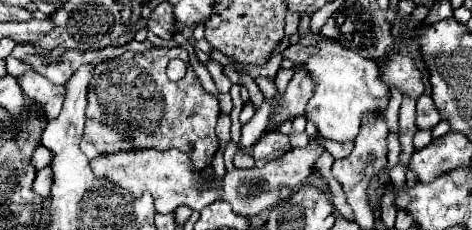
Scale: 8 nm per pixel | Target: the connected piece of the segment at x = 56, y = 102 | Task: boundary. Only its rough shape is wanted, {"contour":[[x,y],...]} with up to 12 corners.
{"contour":[[36,72],[18,76],[30,100],[42,104],[46,118],[60,114],[65,85]]}

